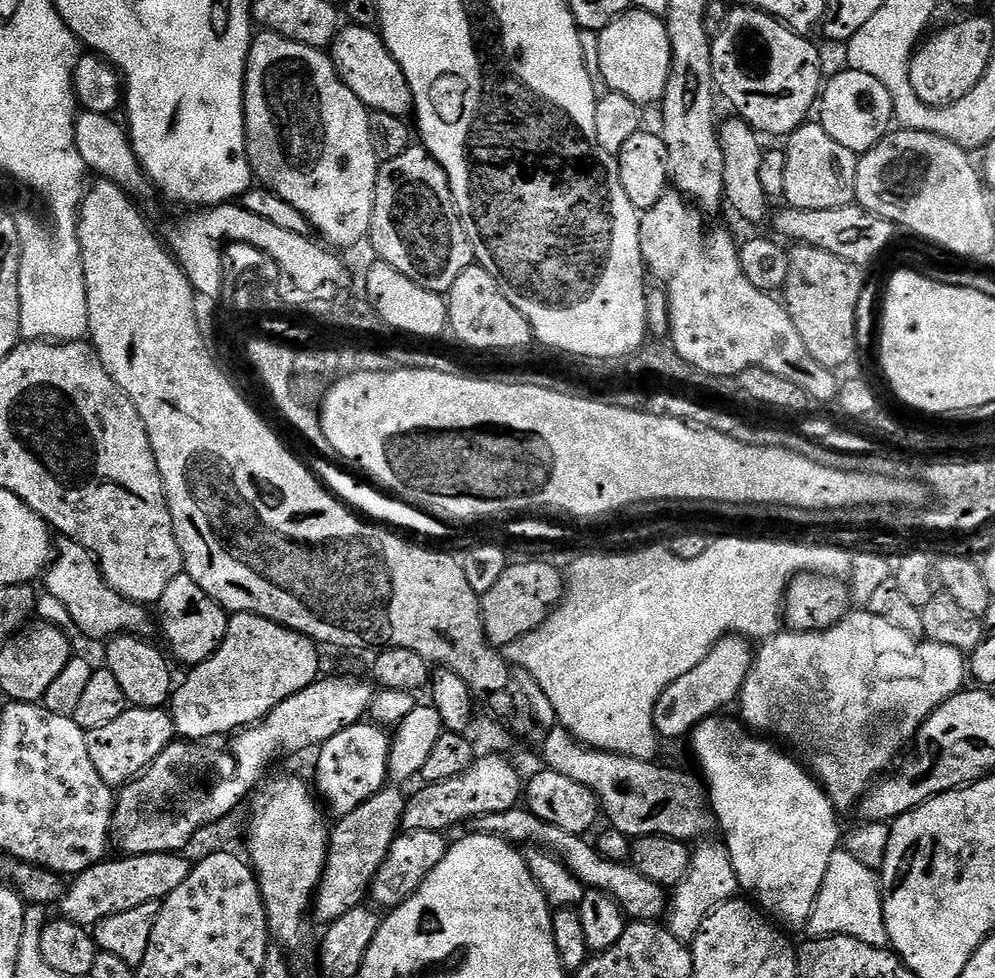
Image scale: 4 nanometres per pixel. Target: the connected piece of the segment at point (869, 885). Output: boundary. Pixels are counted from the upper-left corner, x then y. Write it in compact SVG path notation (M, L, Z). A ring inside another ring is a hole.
M838 850L830 858L822 890L818 890L812 917L808 919L806 932L809 937L849 936L858 938L875 948L888 948L888 931L884 921L884 893L875 871L862 866L845 850Z

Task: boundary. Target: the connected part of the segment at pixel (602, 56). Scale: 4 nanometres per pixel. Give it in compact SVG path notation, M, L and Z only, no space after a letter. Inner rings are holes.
M626 11L598 34L598 66L602 66L602 78L611 91L626 94L635 104L656 106L663 101L671 65L668 26L654 14Z

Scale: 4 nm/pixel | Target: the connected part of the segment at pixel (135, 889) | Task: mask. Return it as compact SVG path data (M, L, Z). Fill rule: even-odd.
M159 852L145 856L124 856L120 860L105 859L81 872L67 885L58 901L59 915L75 924L94 926L110 914L122 914L122 910L134 910L146 902L163 902L168 895L192 872L192 864L175 852Z

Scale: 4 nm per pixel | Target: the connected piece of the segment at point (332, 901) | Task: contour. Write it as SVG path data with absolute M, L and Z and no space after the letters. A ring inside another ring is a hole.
M386 786L378 794L366 798L358 810L339 817L336 825L331 825L324 874L314 897L315 923L317 920L321 926L332 924L342 918L342 914L350 914L350 910L365 903L382 862L386 862L390 854L390 846L402 831L408 801L399 791L403 792L399 787Z

